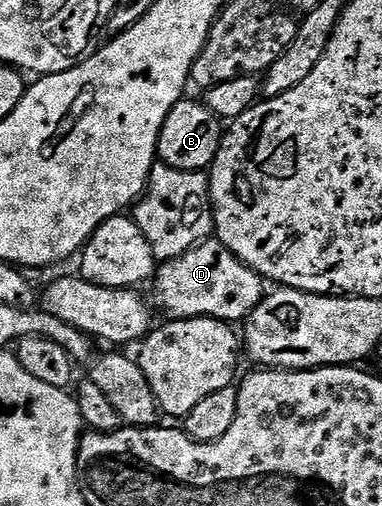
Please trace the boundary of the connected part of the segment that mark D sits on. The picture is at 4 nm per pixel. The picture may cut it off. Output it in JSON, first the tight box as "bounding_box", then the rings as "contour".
{"bounding_box":[154,240,265,324],"contour":[[[218,240],[202,242],[189,252],[162,263],[154,272],[154,282],[154,305],[158,309],[160,306],[172,319],[216,318],[228,324],[242,323],[265,297],[264,279],[237,260],[237,256]]]}

